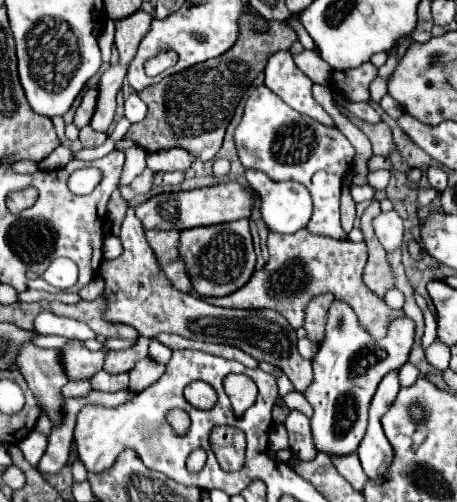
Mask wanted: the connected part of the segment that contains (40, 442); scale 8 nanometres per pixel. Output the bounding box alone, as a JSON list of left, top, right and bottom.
[18,431,48,465]

